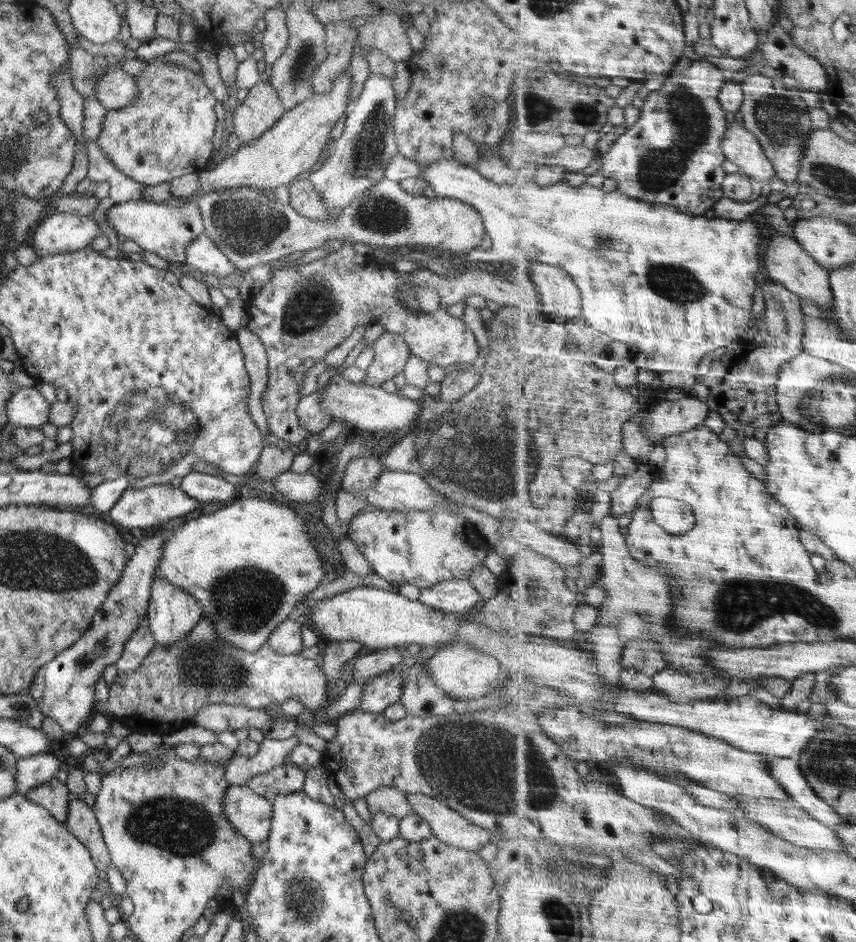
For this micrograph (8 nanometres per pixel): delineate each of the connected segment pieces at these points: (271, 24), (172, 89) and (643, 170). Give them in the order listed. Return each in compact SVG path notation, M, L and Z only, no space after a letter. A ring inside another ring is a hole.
M270 8L264 14L266 28L260 49L265 54L266 63L274 64L288 46L288 27L286 26L285 12L280 8Z
M159 59L148 61L146 69L134 77L138 85L135 102L121 110L110 110L106 113L102 132L97 137L96 143L122 173L145 185L162 184L183 174L204 171L208 166L210 154L214 152L212 136L218 122L214 107L219 100L214 97L212 90L206 87L204 82L200 82L198 73Z
M704 60L694 62L683 72L673 72L661 89L648 93L639 121L633 128L620 135L610 150L601 155L604 175L620 181L622 193L653 205L670 205L695 215L713 210L726 197L724 162L729 158L722 144L729 127L721 92L728 80L729 74L725 70Z

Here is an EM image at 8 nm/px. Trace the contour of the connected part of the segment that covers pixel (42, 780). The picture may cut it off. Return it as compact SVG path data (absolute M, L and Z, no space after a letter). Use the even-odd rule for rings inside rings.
M52 752L20 757L16 762L17 793L25 795L36 786L48 783L63 767L67 765L60 762Z

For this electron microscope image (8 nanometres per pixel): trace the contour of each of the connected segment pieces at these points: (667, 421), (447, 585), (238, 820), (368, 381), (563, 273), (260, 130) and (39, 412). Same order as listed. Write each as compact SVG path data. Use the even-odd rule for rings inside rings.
M691 394L682 400L669 400L656 406L652 422L646 422L644 435L657 446L662 446L664 437L690 432L704 425L712 407L700 397Z
M470 579L447 580L422 589L418 599L434 609L459 615L469 615L484 600Z
M230 785L226 792L223 812L233 828L250 843L266 843L270 834L273 802L259 796L248 785Z
M384 332L372 345L374 361L366 370L365 386L381 387L384 382L401 374L407 364L410 348L402 336Z
M538 263L536 266L530 266L530 273L525 277L527 278L532 286L535 286L539 292L542 290L548 290L547 301L541 301L538 307L543 311L545 316L555 317L560 314L560 319L568 318L580 318L582 316L582 294L580 294L580 288L577 281L574 280L573 276L562 267L551 265L548 263Z
M266 78L249 90L244 102L233 112L234 134L241 145L258 140L280 120L285 111L279 100L276 90Z
M36 387L18 388L6 404L6 415L14 427L40 429L50 424L50 403Z

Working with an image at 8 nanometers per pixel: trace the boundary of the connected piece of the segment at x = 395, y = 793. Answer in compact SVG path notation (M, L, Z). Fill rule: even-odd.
M383 787L364 797L366 797L366 803L371 814L384 812L385 814L392 814L398 819L413 814L407 794L398 788Z

